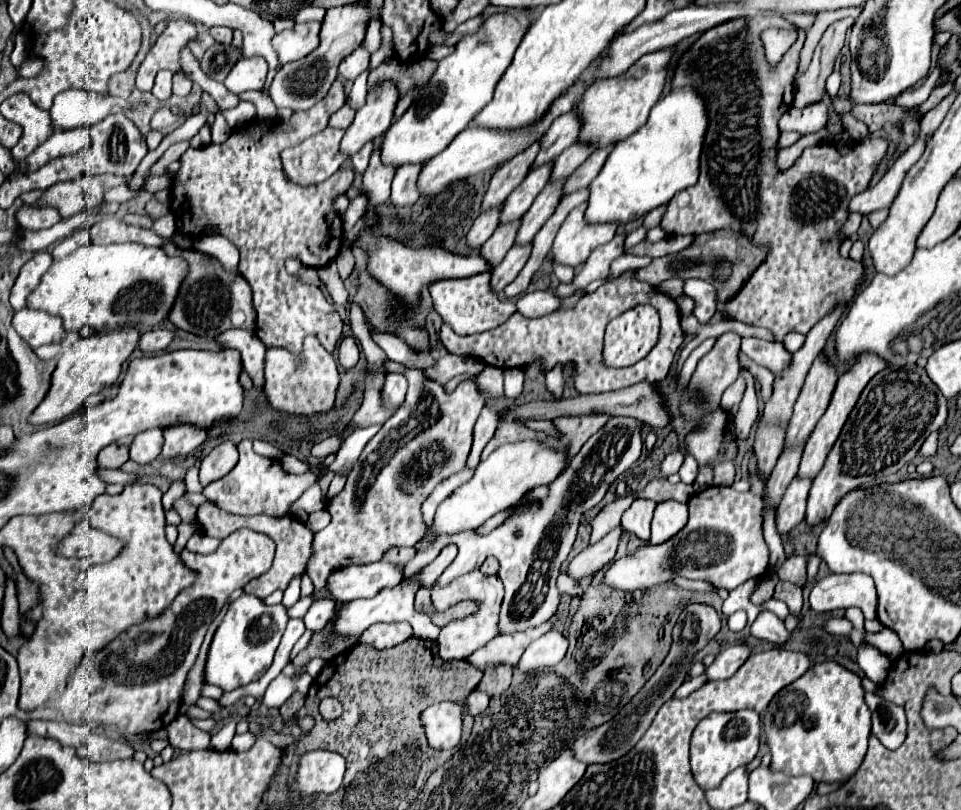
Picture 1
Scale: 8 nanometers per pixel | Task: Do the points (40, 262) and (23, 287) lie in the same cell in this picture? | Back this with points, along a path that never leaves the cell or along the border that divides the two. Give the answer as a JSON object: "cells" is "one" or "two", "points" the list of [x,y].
{"cells":"one","points":[[29,279]]}

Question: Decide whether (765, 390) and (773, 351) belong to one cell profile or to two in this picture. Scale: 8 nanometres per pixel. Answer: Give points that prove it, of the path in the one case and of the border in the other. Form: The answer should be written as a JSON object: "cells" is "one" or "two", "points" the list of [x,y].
{"cells":"two","points":[[740,352],[748,356],[751,361],[768,368],[768,370],[776,374]]}

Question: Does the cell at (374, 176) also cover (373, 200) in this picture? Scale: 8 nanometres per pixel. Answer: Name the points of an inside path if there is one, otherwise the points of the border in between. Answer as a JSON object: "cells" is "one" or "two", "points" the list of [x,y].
{"cells":"one","points":[[377,188]]}

